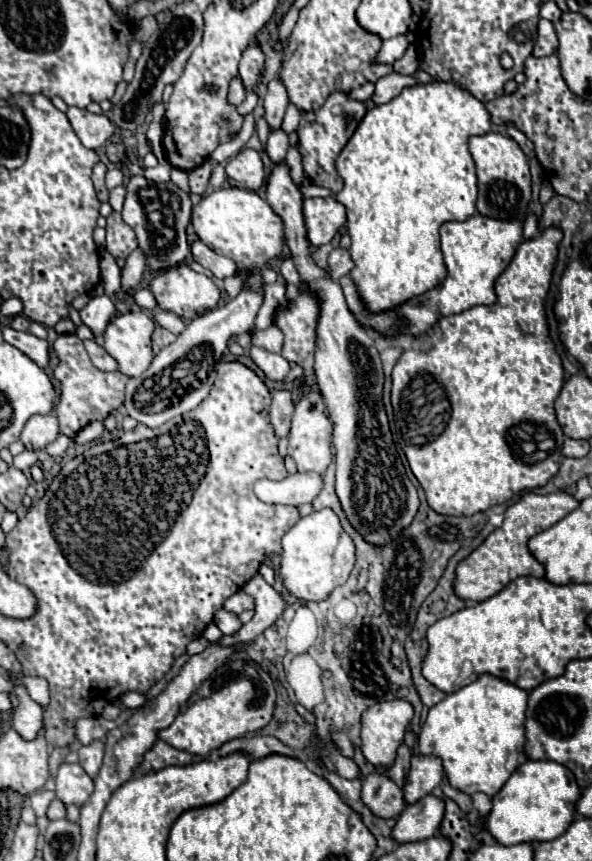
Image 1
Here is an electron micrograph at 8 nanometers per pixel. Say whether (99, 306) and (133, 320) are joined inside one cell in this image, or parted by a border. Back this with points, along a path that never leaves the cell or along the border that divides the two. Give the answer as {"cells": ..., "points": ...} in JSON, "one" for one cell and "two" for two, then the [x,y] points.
{"cells":"two","points":[[103,335],[104,331],[106,330],[106,327],[110,324],[110,321],[112,321],[112,319],[117,315],[117,312],[119,310]]}

